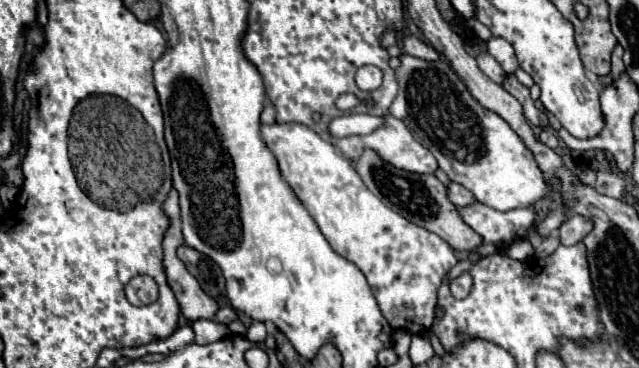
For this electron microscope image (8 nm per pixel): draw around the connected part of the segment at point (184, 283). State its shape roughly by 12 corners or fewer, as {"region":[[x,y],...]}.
{"region":[[178,191],[164,201],[164,267],[186,319],[212,319],[218,303],[176,257],[184,243]]}

